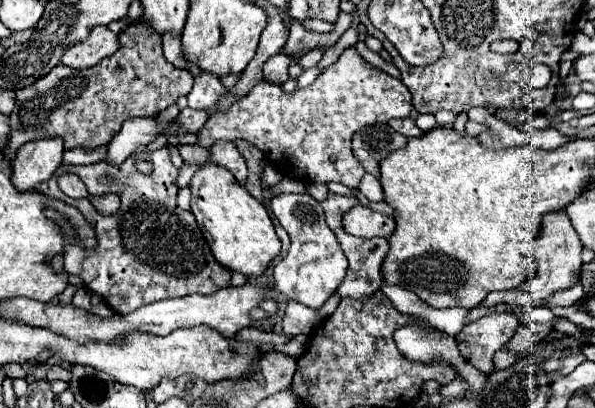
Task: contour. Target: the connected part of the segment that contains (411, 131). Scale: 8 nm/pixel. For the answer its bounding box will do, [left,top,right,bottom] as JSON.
[390,117,424,137]

